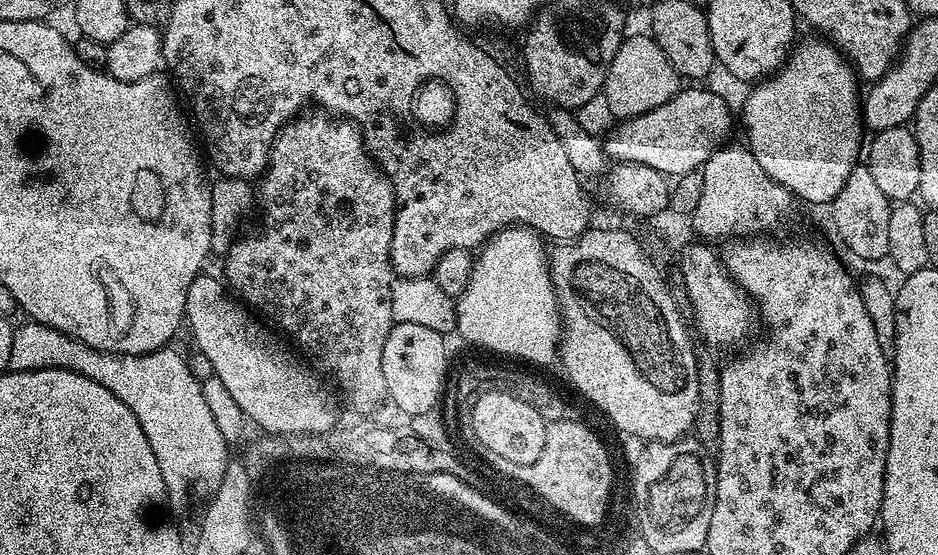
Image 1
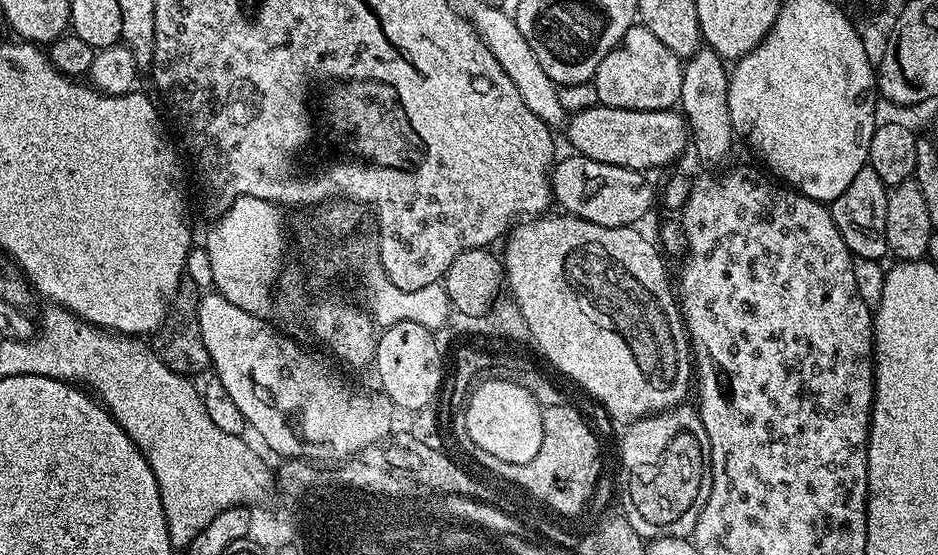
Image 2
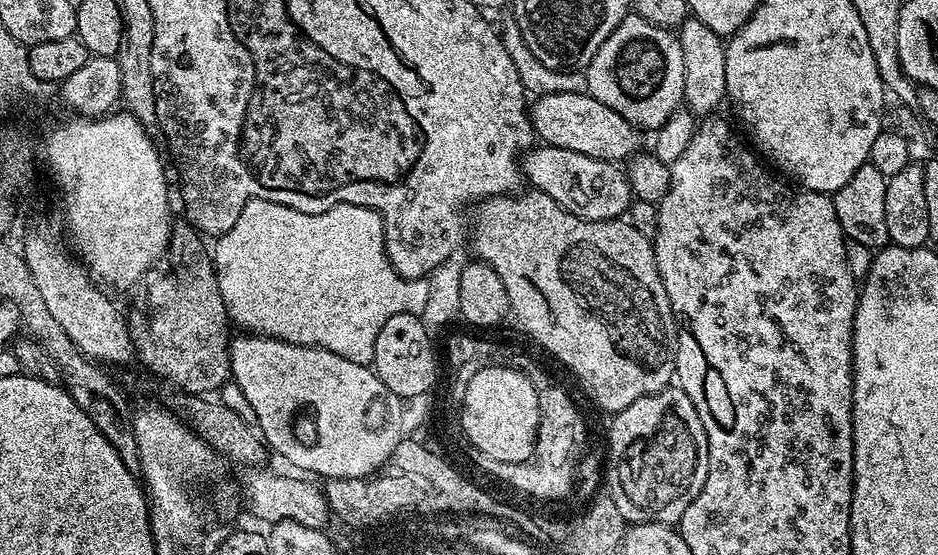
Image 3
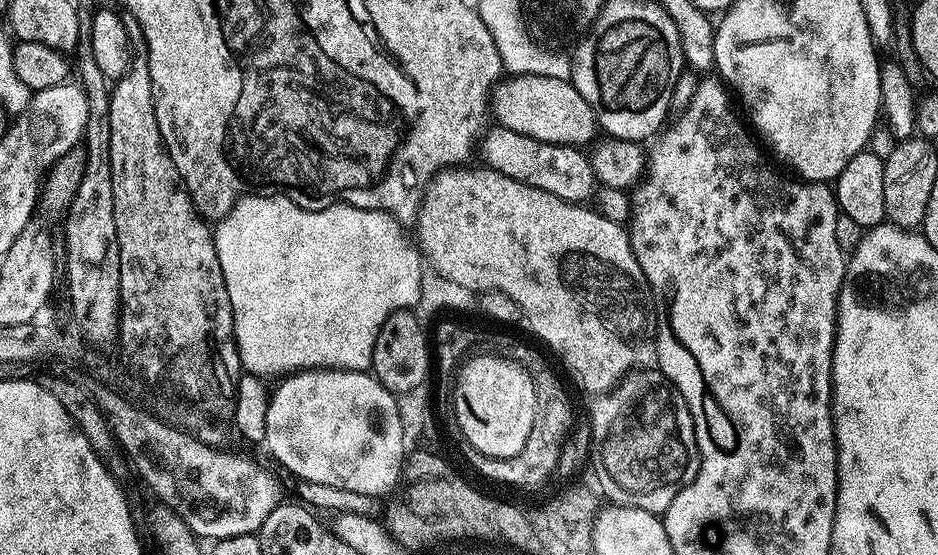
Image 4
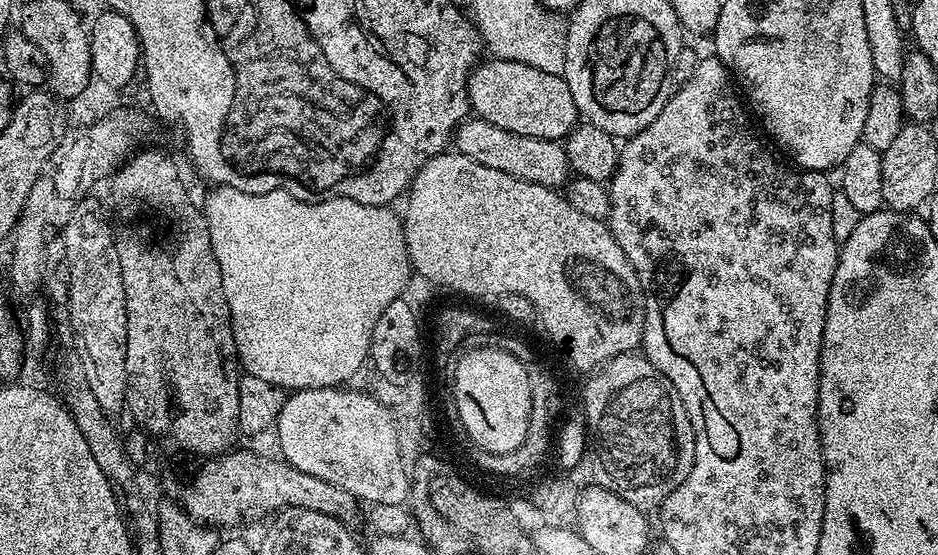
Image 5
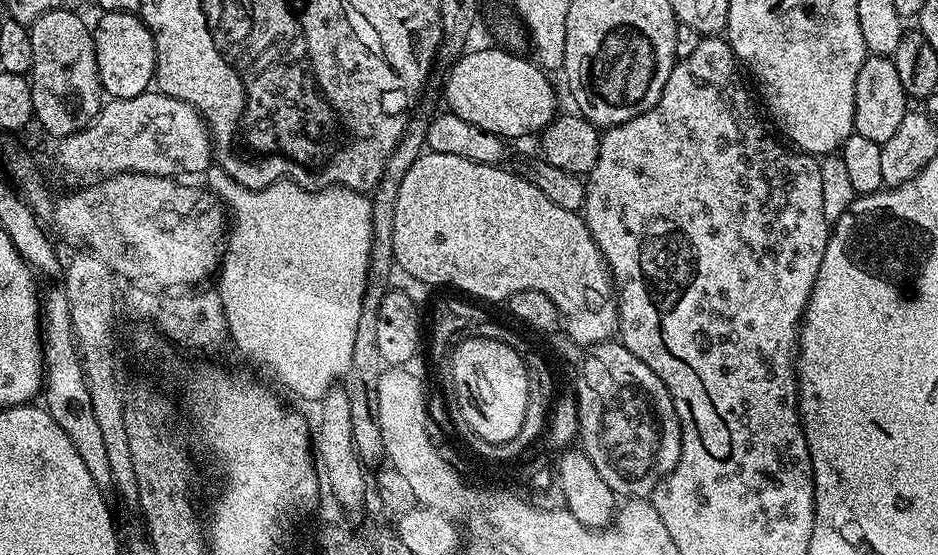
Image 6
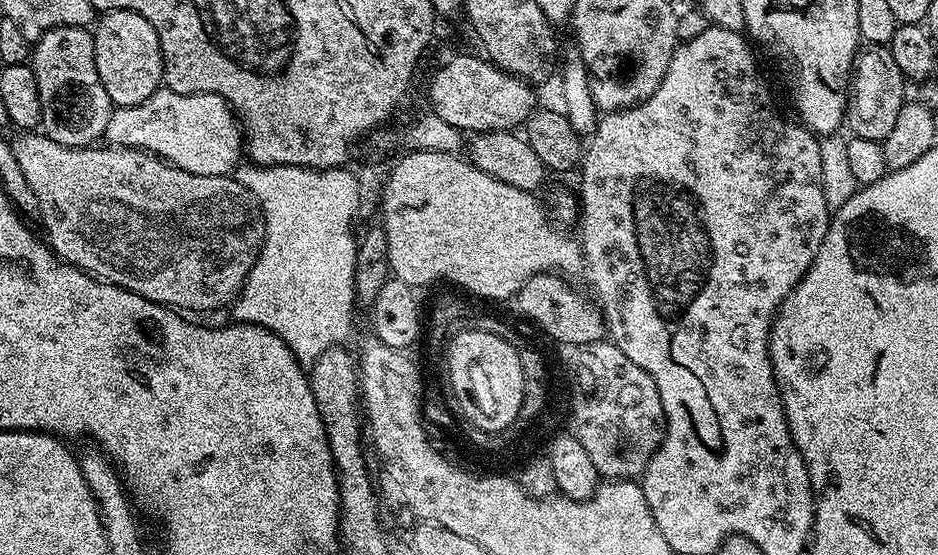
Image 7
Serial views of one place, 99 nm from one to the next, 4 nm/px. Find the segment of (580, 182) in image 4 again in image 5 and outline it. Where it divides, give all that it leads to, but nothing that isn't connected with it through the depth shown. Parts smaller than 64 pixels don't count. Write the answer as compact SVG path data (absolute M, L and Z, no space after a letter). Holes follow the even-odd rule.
M479 118L461 120L454 133L454 148L455 151L474 158L474 162L490 166L490 170L502 170L502 174L522 178L538 186L560 190L570 180L570 169L563 143L539 140L526 134L514 134L510 130L502 130L502 126L494 126L494 122L486 122Z

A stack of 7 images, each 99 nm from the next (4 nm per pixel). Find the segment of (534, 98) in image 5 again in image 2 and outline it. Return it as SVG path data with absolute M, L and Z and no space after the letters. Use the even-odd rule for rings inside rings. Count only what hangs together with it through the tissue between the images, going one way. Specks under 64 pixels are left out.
M602 103L571 113L566 120L568 140L575 151L586 158L644 172L676 160L690 144L688 125L676 110L626 110Z

